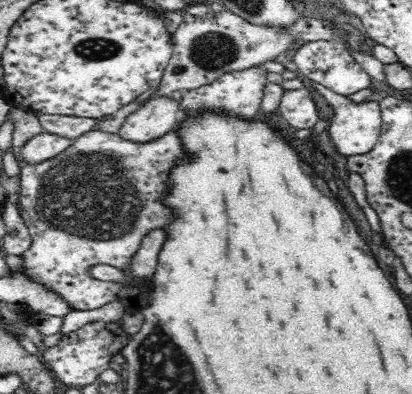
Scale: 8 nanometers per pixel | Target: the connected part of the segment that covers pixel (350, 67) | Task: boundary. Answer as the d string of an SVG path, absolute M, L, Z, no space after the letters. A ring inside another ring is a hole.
M313 41L303 44L295 51L294 57L290 57L296 64L297 70L303 74L308 80L319 82L325 88L349 97L350 94L355 94L358 90L373 87L373 80L369 73L361 67L351 56L347 45L336 41Z

